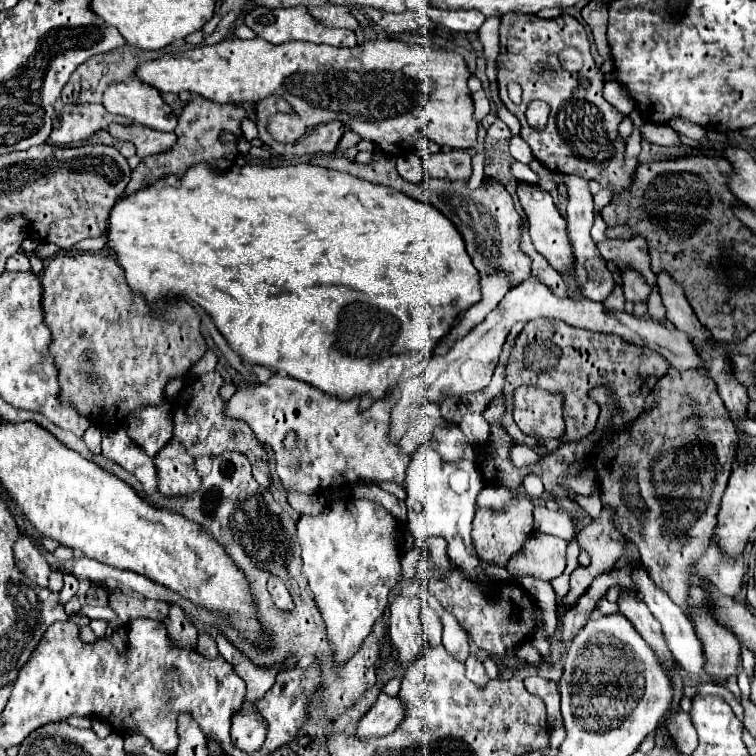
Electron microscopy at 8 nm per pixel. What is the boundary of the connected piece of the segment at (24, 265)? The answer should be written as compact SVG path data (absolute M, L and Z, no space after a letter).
M20 248L14 256L10 256L10 260L8 260L8 264L6 264L6 266L10 266L10 270L28 270L28 268L30 268L28 254Z

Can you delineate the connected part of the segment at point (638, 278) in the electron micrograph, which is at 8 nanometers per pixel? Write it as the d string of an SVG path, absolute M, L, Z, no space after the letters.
M620 270L620 276L622 276L622 290L624 290L624 298L630 300L630 302L640 302L640 300L648 300L648 294L650 294L650 286L646 282L646 278L636 272L636 270Z

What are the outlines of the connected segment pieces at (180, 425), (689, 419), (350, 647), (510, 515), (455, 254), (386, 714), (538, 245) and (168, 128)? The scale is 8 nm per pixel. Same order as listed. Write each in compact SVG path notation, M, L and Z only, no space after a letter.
M218 372L202 374L194 380L194 392L192 388L184 388L172 408L172 422L174 422L174 436L186 446L186 452L192 458L200 456L218 456L224 452L244 452L250 462L266 460L266 450L260 446L254 438L254 432L250 426L242 420L232 420L224 414L226 400L220 396L224 380Z
M670 370L660 380L660 384L656 384L656 394L658 394L658 402L654 404L654 408L650 412L642 414L640 418L630 422L624 430L606 438L604 426L608 424L608 420L614 412L614 406L610 404L614 400L610 398L608 388L594 388L592 400L604 402L604 404L600 404L600 416L598 416L598 424L594 430L594 442L604 438L604 442L596 450L596 460L594 460L594 442L592 442L592 448L586 448L586 440L582 440L582 442L562 444L560 448L550 452L550 456L544 456L538 464L528 466L528 468L516 468L516 466L512 466L512 462L508 458L514 442L504 432L504 428L498 424L500 416L504 414L504 400L502 400L502 396L494 398L492 404L484 410L484 418L490 422L492 434L490 434L490 442L484 448L480 448L482 458L478 458L478 468L482 472L484 482L500 482L510 490L518 490L526 474L538 474L544 480L544 486L548 492L552 492L556 496L570 496L572 492L558 486L556 480L566 474L578 476L578 474L582 474L582 470L592 466L596 470L596 482L602 490L602 504L608 504L610 508L614 508L614 522L616 522L618 530L632 544L638 546L640 558L642 558L644 566L648 568L648 574L654 580L654 584L658 588L662 588L674 600L674 604L678 604L686 612L686 616L690 616L692 614L690 602L688 602L690 578L694 574L696 560L704 554L708 540L712 538L710 532L716 524L716 514L720 508L724 488L730 478L732 462L736 460L736 430L734 430L734 424L732 424L726 408L724 408L724 402L718 396L716 384L710 376L706 380L706 376L702 376L698 372L682 372L680 374L678 370Z
M360 498L334 500L322 514L298 520L304 574L324 618L336 666L344 666L360 650L374 622L384 614L390 590L400 582L402 554L396 532L398 522L384 506Z
M514 492L514 498L504 508L476 508L474 518L474 546L480 560L488 564L506 566L508 560L518 554L534 530L534 504L524 492Z
M196 164L182 178L166 176L156 184L142 188L134 196L118 200L110 212L108 230L108 246L116 252L116 260L124 268L130 288L142 294L154 308L164 304L162 298L184 294L210 314L220 334L244 362L286 372L290 378L304 380L306 384L338 400L354 400L364 396L372 396L374 402L384 400L386 390L380 390L380 360L412 352L430 352L450 332L456 318L482 298L480 274L466 252L460 232L432 204L408 198L398 190L370 184L350 174L312 164L276 168L234 165L222 174L210 170L206 164Z
M384 692L378 696L372 710L368 710L360 724L358 724L358 738L370 738L370 736L386 736L392 734L404 720L404 702L400 698L386 696Z
M516 180L516 194L520 200L520 206L524 208L524 214L528 218L530 224L530 238L534 248L550 262L552 268L556 268L558 272L568 274L570 268L574 266L574 254L572 254L572 244L568 240L568 232L566 232L566 220L560 216L560 212L556 210L552 196L542 190L538 184L528 184L524 180Z
M140 80L110 84L104 92L102 106L112 114L128 116L160 132L172 132L176 128L176 116L160 98L160 92Z

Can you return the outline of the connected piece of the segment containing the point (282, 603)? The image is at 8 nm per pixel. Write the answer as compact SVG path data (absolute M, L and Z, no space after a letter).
M272 576L272 580L268 582L268 592L270 592L274 604L278 606L278 610L284 610L284 612L294 610L294 604L292 604L292 598L290 598L286 586L276 576Z

